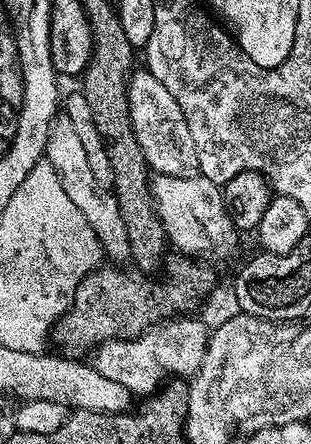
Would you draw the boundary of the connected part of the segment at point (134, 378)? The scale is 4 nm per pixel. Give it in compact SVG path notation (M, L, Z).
M173 316L134 338L111 338L109 342L95 347L91 355L93 358L90 358L90 365L98 372L102 372L102 376L107 376L109 380L122 384L134 396L147 396L156 393L165 382L177 376L195 374L200 369L202 360L208 351L209 337L209 327L204 327L196 316Z

